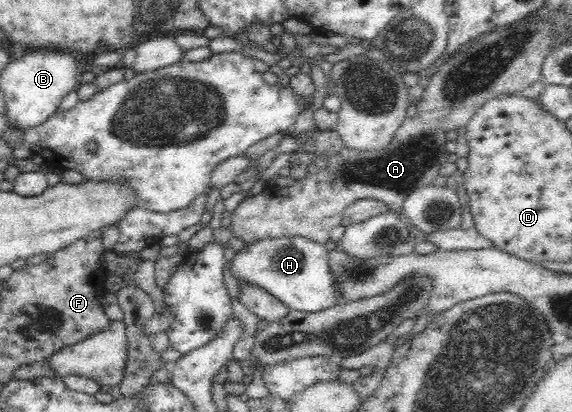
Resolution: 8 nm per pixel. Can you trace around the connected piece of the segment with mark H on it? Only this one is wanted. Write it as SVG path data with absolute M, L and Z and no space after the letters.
M281 237L254 243L246 243L242 250L234 253L231 272L237 282L252 283L274 298L282 301L289 309L304 312L318 312L340 303L340 293L334 287L334 277L328 264L328 251L324 245L303 237Z

